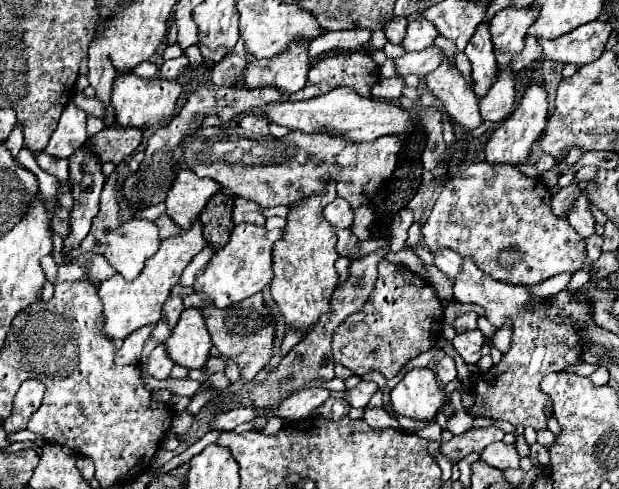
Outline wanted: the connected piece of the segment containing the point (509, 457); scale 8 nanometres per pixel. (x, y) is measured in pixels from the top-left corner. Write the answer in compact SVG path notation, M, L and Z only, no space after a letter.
M491 443L483 449L479 461L497 469L519 469L519 455L515 445L505 443Z

